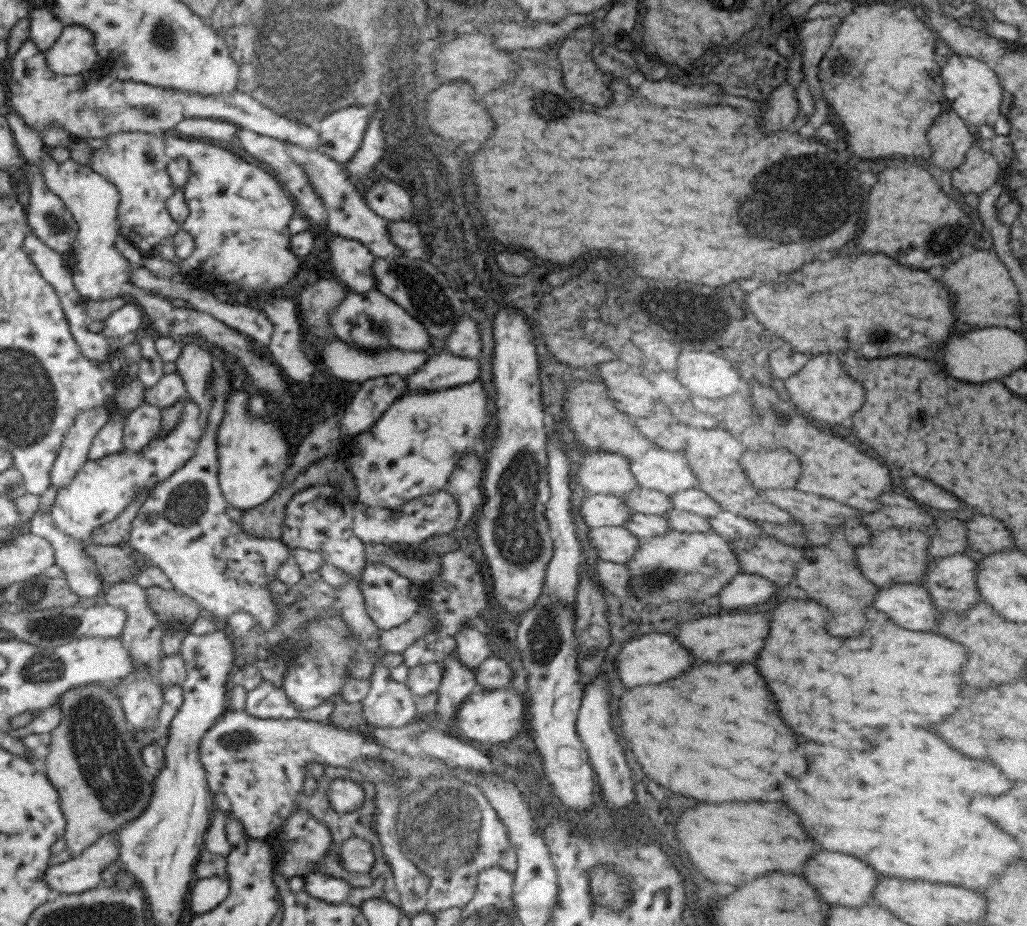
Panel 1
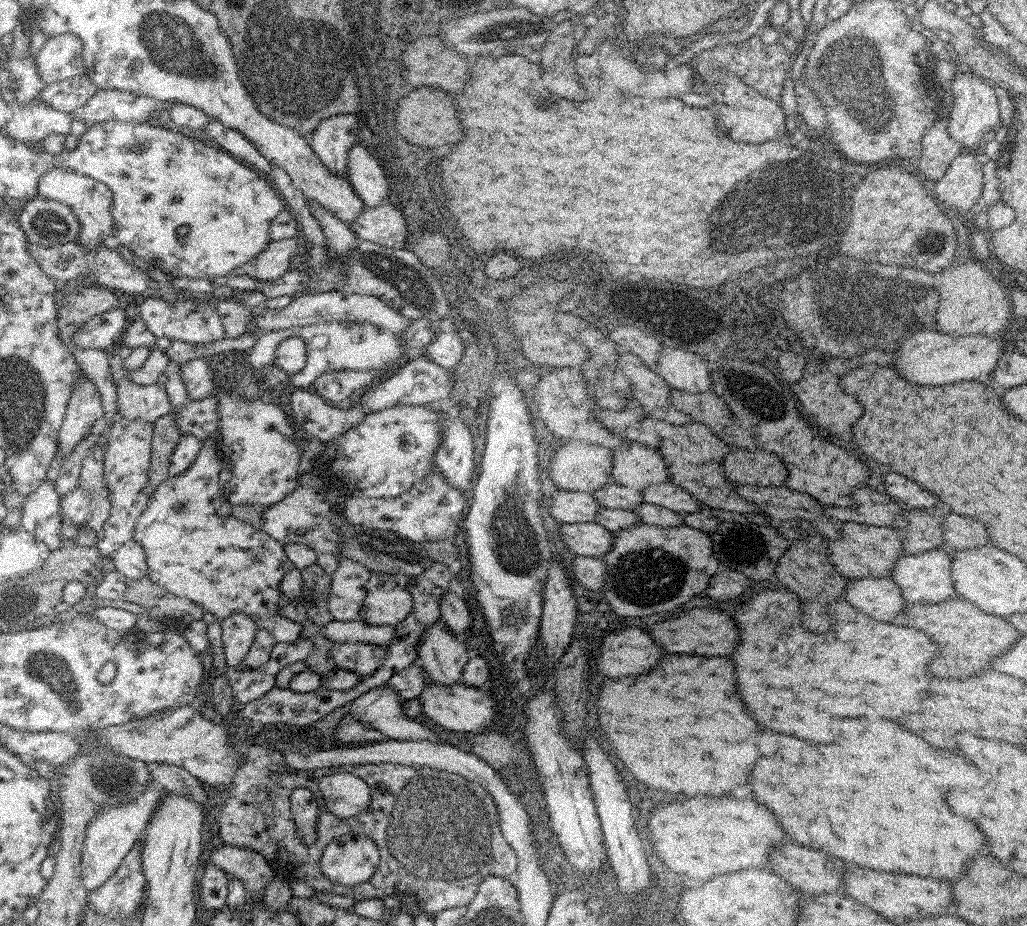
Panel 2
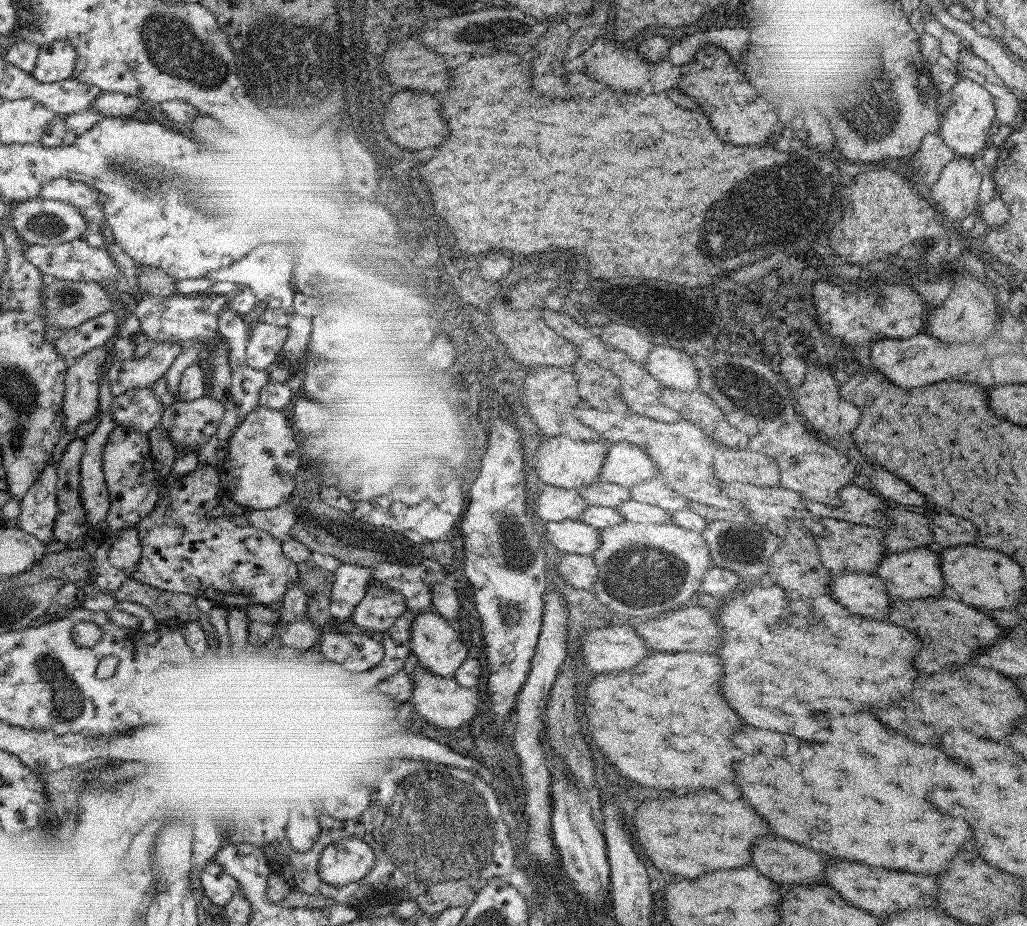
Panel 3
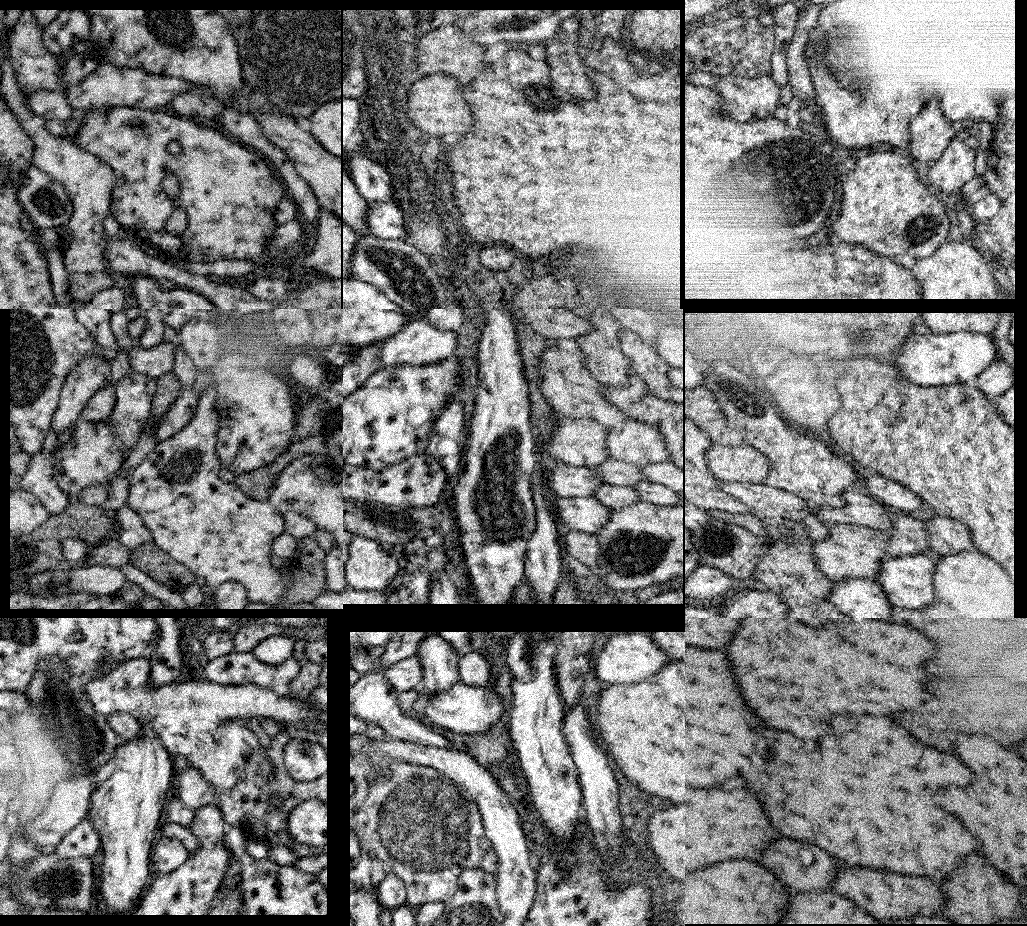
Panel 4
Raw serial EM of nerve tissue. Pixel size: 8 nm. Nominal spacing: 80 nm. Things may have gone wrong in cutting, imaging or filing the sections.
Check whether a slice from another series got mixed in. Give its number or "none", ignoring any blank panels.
none

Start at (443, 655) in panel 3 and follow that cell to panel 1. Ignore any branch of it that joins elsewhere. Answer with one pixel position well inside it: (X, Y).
(460, 682)

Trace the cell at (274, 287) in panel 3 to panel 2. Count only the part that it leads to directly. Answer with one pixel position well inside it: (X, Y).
(275, 262)

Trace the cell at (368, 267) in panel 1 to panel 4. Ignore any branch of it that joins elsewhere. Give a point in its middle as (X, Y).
(335, 255)

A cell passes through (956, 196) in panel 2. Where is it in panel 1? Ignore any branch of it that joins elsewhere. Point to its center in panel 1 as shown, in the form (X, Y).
(980, 171)

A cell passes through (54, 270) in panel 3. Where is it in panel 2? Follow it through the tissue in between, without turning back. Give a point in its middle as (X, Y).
(106, 268)

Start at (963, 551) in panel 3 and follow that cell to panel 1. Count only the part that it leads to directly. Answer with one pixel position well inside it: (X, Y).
(1022, 591)

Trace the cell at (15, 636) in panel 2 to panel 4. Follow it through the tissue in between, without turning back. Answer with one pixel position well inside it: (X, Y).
(0, 652)

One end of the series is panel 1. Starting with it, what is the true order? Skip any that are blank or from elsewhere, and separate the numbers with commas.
1, 4, 2, 3

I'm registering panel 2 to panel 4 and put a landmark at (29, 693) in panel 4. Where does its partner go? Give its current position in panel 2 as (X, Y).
(65, 736)

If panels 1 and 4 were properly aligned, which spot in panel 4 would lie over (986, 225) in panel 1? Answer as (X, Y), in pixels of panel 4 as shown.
(970, 214)

